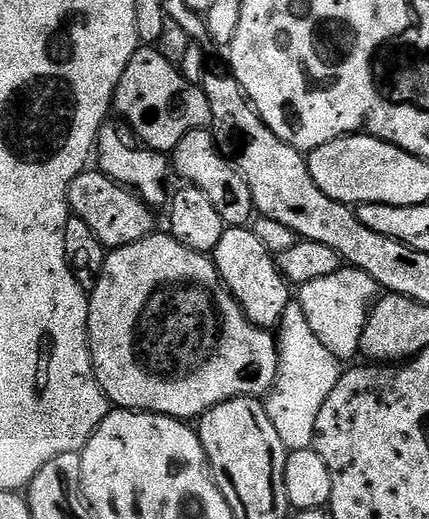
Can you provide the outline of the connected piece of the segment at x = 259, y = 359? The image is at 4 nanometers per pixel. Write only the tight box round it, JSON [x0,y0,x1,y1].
[88,234,280,421]

